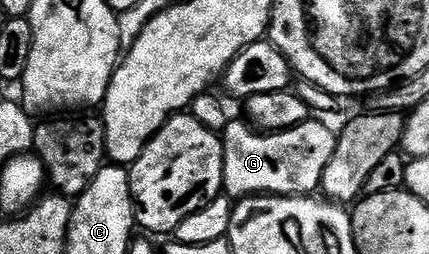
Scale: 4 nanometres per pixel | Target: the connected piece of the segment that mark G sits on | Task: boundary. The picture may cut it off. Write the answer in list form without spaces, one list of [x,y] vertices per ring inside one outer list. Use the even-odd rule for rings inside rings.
[[[308,121],[291,127],[288,131],[256,133],[246,122],[228,122],[221,132],[223,140],[223,186],[232,200],[246,199],[252,195],[311,195],[320,190],[325,165],[335,152],[336,132],[323,123]]]

